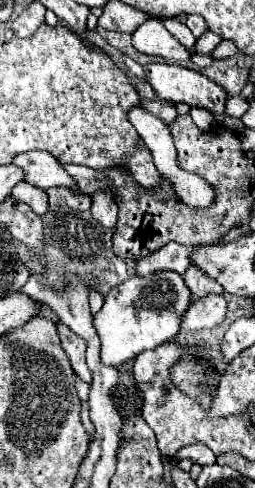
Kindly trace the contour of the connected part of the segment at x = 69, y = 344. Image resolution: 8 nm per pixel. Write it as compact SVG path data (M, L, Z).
M57 322L57 332L59 332L59 338L61 338L61 346L75 370L75 374L83 380L83 382L91 382L91 374L89 374L89 368L85 364L85 350L87 350L87 342L73 334L63 322Z

